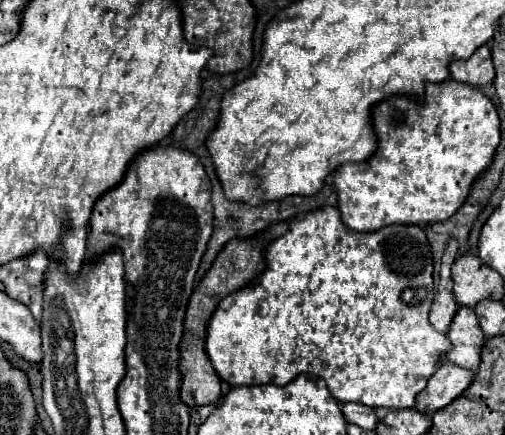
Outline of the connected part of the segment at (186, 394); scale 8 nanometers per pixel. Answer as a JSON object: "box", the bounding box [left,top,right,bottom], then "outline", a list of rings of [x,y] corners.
{"box":[179,239,265,409],"outline":[[[235,239],[229,241],[221,253],[217,255],[217,259],[213,261],[211,269],[205,273],[205,277],[199,281],[199,285],[195,287],[189,305],[187,305],[187,313],[185,313],[185,331],[179,343],[179,353],[181,353],[181,361],[179,361],[179,371],[181,371],[181,401],[189,407],[189,409],[197,409],[209,403],[217,403],[221,399],[221,379],[215,373],[211,361],[205,355],[205,329],[209,323],[209,317],[213,315],[213,311],[217,309],[219,301],[223,297],[227,297],[229,293],[241,289],[245,283],[249,283],[261,269],[265,267],[263,263],[263,245],[259,243],[249,243],[247,239]]]}

